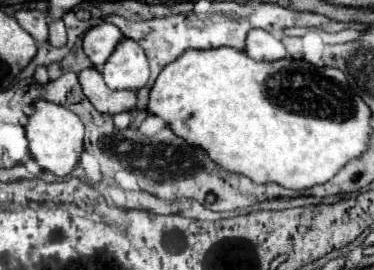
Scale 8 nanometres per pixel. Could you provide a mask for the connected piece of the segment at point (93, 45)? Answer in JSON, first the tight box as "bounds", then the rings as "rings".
{"bounds":[84,22,124,68],"rings":[[[102,22],[94,28],[90,28],[84,36],[84,52],[92,60],[96,68],[102,68],[104,62],[110,58],[114,48],[124,40],[124,34],[120,28],[116,28],[110,22]]]}

